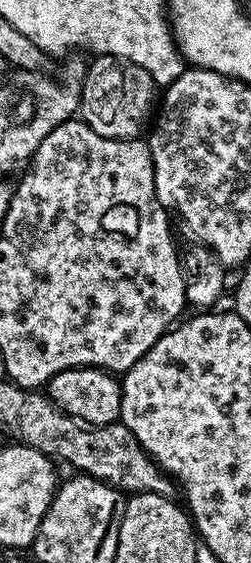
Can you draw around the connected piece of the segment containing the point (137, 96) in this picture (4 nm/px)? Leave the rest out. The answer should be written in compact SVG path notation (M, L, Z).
M101 55L92 61L87 67L86 78L82 82L79 106L81 119L98 135L108 139L139 137L143 133L141 130L146 118L149 112L151 115L156 102L158 87L152 76L139 66L120 65L119 59L110 55Z

